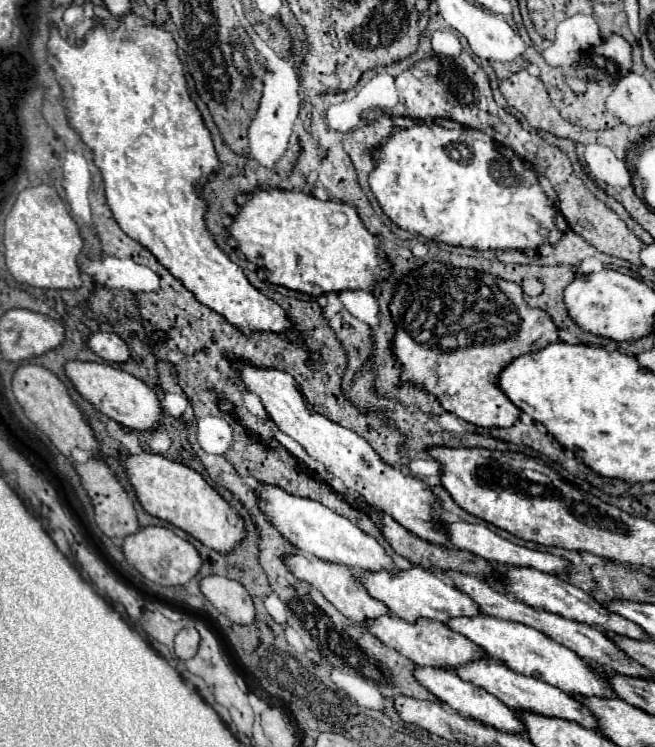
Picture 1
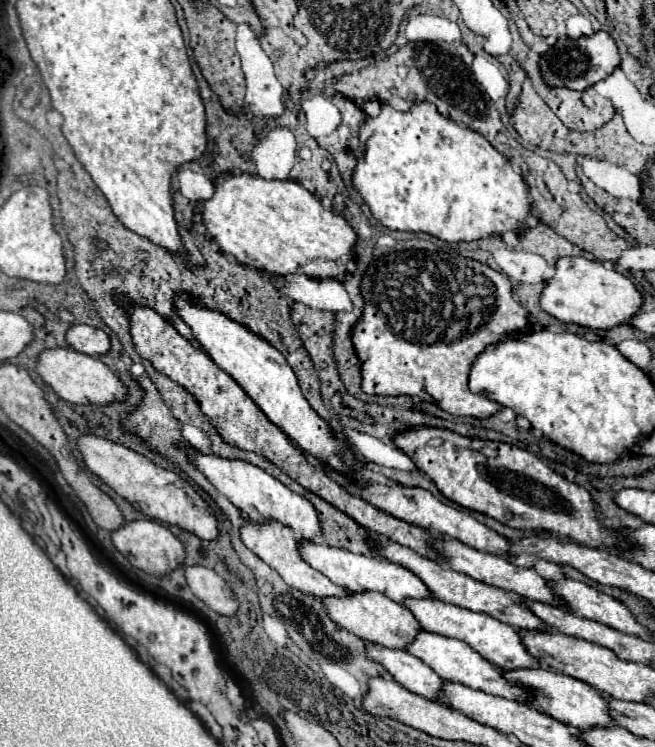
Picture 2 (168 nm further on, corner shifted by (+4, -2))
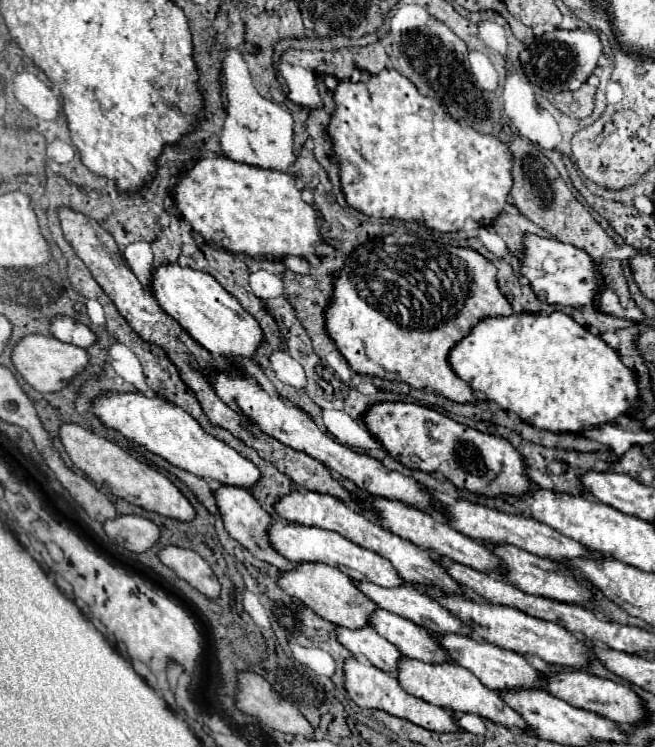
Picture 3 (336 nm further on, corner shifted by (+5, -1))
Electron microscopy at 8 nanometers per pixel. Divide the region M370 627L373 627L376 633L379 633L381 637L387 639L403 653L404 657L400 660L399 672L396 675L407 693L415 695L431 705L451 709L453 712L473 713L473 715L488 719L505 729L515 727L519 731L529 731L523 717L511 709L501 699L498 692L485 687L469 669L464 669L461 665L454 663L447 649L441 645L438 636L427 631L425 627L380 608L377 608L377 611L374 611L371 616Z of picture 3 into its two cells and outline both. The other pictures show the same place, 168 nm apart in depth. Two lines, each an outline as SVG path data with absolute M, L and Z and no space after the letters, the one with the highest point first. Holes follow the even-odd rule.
M377 608L377 611L374 611L370 627L409 659L430 665L454 662L447 649L441 645L438 636L386 609Z
M404 656L400 660L399 672L396 675L399 683L401 683L407 693L415 695L415 697L419 697L419 699L423 699L423 701L427 701L431 705L451 709L453 712L473 713L473 715L488 719L495 725L500 725L505 729L513 729L515 727L519 731L529 731L529 727L523 717L520 717L519 713L511 709L501 699L498 692L485 687L476 675L473 675L469 669L464 669L461 665L457 665L457 663L430 665L429 663L423 663L423 661L416 661Z

